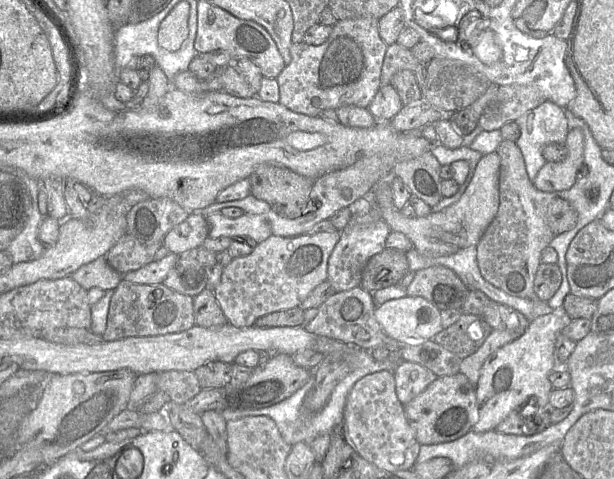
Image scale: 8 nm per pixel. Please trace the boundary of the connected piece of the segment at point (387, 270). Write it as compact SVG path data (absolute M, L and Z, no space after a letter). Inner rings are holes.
M385 248L368 260L359 286L373 293L397 284L409 272L406 252Z

